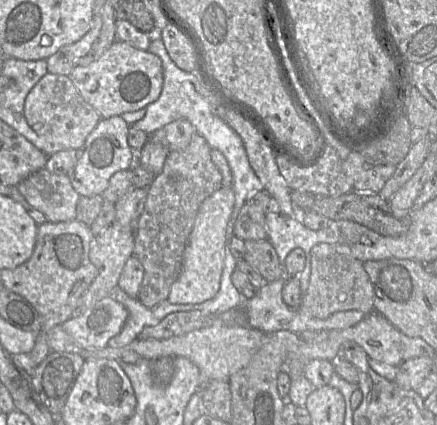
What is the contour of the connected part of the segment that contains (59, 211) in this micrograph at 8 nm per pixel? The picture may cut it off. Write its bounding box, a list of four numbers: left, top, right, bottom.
[18,169,80,222]

